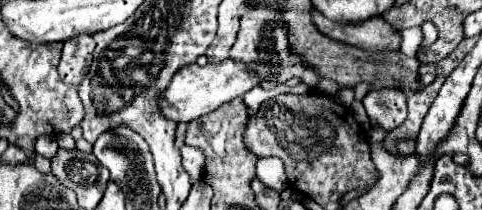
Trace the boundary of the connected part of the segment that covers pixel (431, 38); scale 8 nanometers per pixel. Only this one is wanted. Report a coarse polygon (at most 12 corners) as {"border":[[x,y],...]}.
{"border":[[423,24],[421,48],[431,46],[439,38],[435,24]]}

